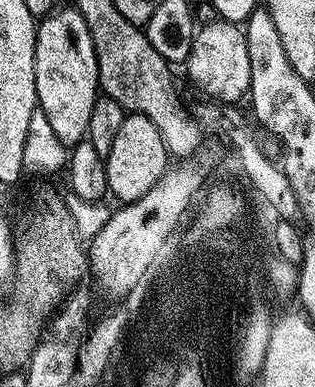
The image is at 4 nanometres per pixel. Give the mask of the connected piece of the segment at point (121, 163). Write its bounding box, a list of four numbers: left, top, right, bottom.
[104,113,168,204]

